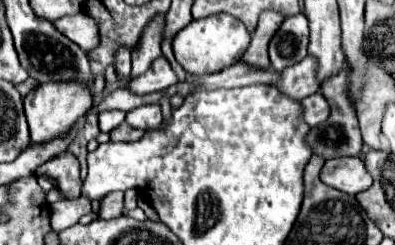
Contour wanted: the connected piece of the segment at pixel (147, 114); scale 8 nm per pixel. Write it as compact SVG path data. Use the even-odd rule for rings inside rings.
M149 104L143 108L135 108L135 112L127 112L125 118L127 124L131 124L131 128L139 128L139 130L157 130L159 124L163 122L161 118L161 108L159 104Z

